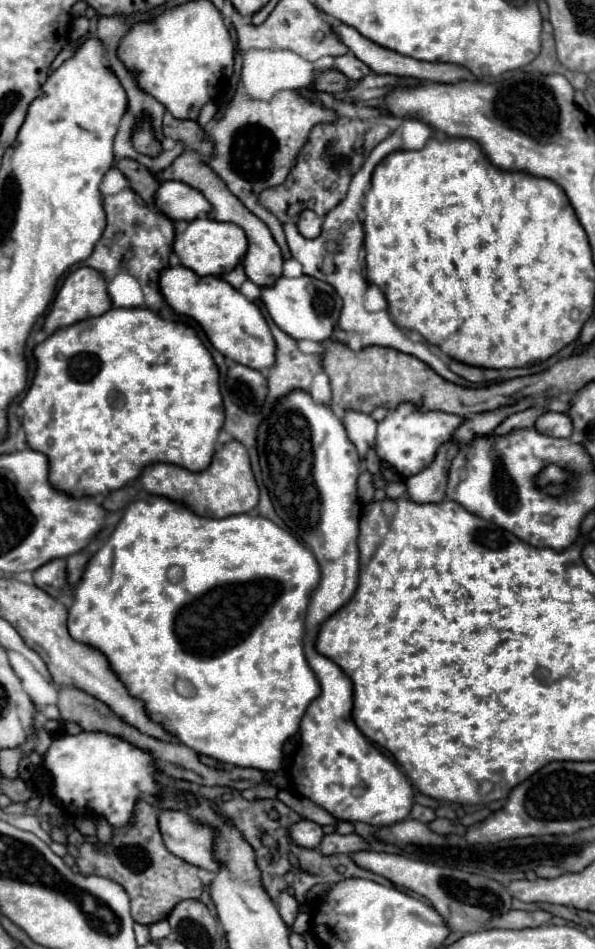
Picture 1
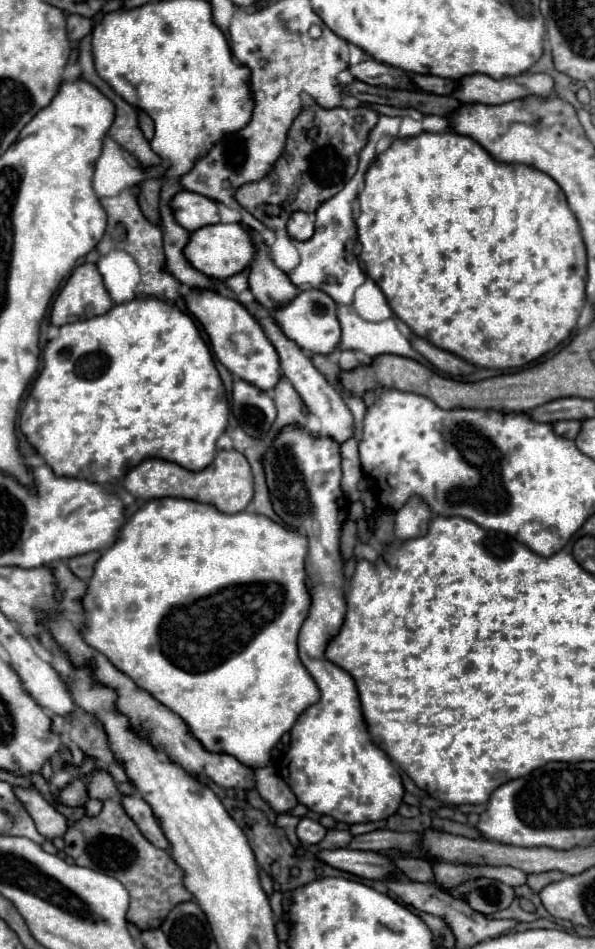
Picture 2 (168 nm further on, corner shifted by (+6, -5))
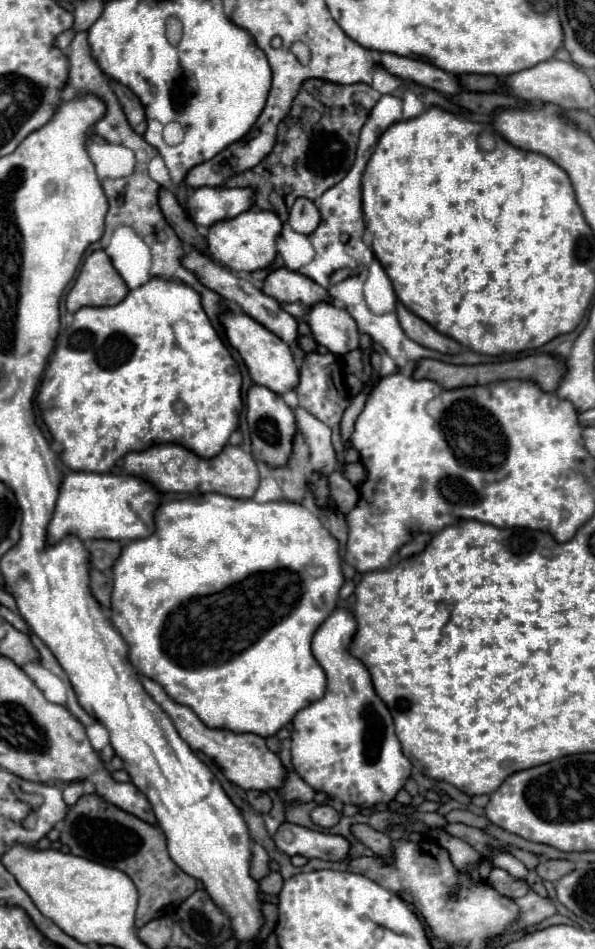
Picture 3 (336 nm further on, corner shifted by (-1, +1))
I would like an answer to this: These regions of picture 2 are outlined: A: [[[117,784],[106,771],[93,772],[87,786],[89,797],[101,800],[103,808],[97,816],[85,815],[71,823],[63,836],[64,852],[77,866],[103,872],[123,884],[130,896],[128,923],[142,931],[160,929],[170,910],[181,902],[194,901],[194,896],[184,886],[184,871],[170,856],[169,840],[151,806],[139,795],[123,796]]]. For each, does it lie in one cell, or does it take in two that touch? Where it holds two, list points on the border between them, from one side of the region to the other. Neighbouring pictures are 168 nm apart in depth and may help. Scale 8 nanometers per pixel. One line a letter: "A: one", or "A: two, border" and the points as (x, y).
A: two, border (124, 796), (122, 798), (124, 811), (133, 820), (138, 829), (154, 845), (167, 851)

